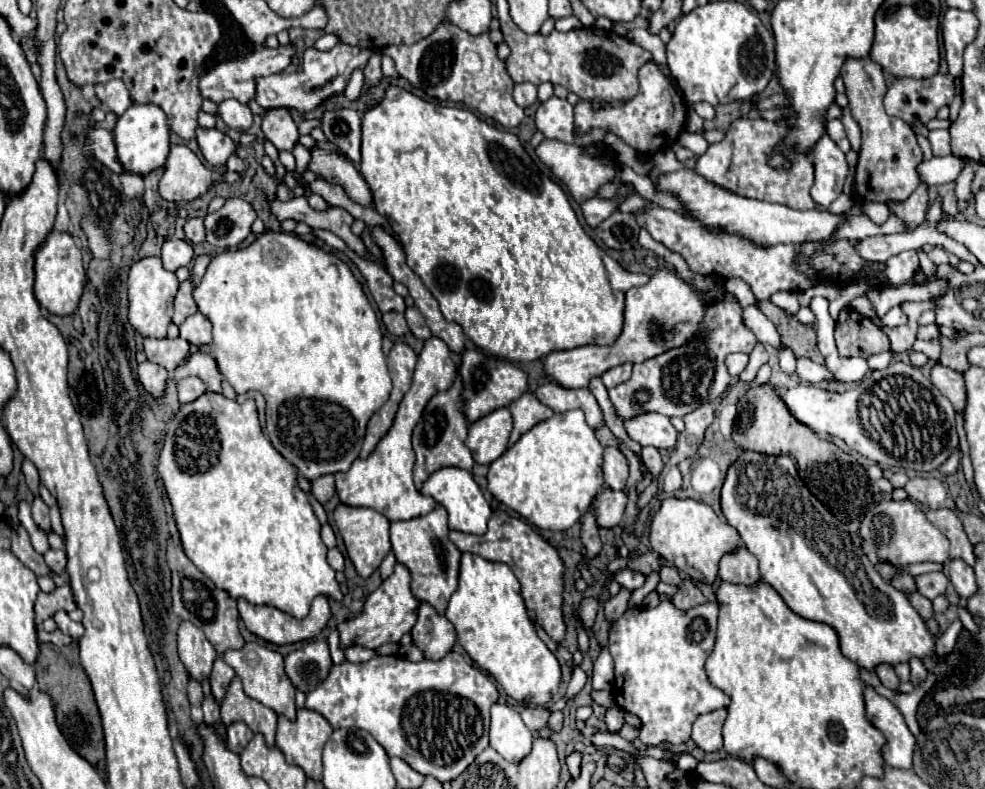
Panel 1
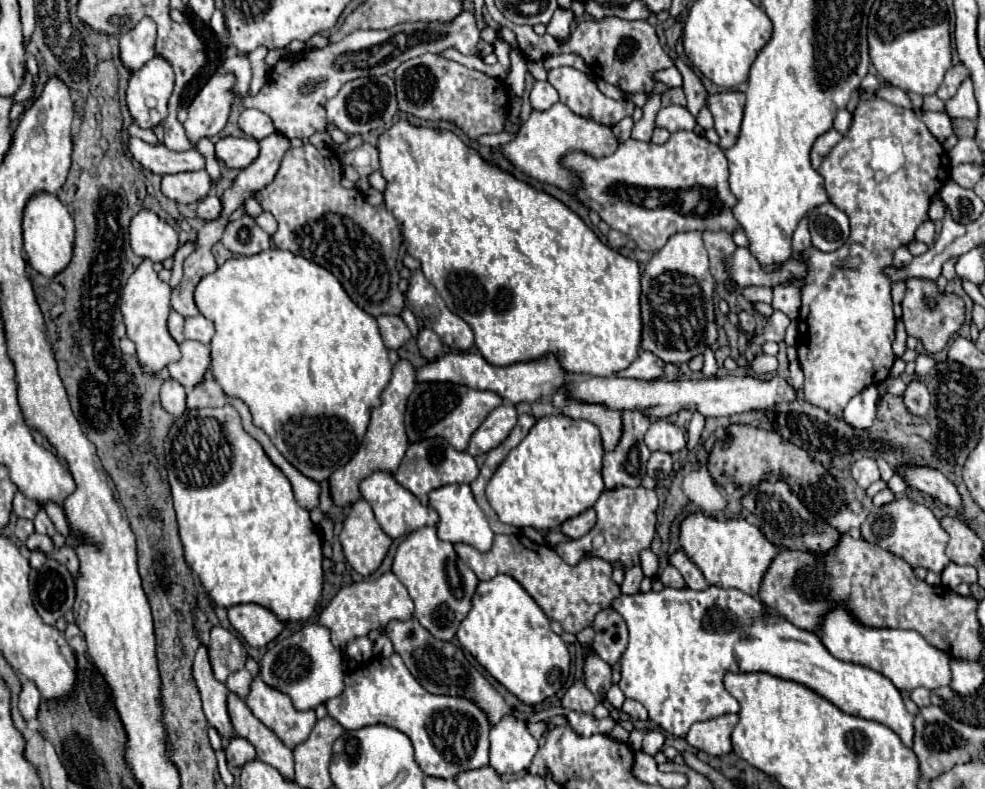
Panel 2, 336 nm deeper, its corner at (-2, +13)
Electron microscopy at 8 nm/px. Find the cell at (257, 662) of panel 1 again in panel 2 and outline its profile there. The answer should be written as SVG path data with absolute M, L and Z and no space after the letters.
M262 674L254 678L246 704L254 716L266 724L288 748L294 748L306 740L316 724L314 710L296 710L284 692L274 690L262 680Z

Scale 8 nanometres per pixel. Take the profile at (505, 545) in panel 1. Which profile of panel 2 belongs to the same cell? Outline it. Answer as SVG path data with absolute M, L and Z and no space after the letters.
M518 534L518 536L494 536L494 544L488 552L480 552L476 550L474 546L470 544L456 544L454 546L458 556L476 572L476 576L480 580L490 580L494 578L496 574L504 572L504 574L510 574L512 578L516 578L524 590L536 600L536 604L544 610L544 614L550 618L550 620L558 620L564 628L564 632L572 632L572 634L578 634L580 630L592 626L592 620L594 616L602 610L602 608L608 608L614 598L620 596L620 586L612 580L612 564L602 560L602 558L590 558L590 560L582 560L578 566L568 566L554 548L550 546L540 546L540 544L534 544L530 542L526 536Z

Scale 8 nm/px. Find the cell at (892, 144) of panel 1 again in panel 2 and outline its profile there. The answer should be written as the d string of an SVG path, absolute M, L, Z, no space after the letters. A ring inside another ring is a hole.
M886 100L858 102L852 114L848 134L824 158L820 170L826 182L828 198L842 208L850 218L850 238L832 254L820 254L808 248L802 256L810 260L810 276L802 288L802 306L798 316L798 360L804 370L804 398L832 414L842 414L848 400L866 384L882 382L892 368L894 352L894 312L890 298L890 280L882 276L882 268L892 264L892 254L900 244L914 240L916 228L928 220L928 206L932 196L950 178L950 158L944 146L930 134L926 124L914 116L912 110L894 106ZM838 260L850 260L854 268L834 268Z

